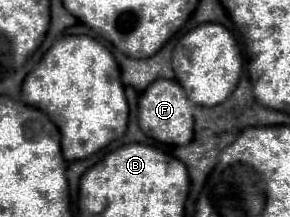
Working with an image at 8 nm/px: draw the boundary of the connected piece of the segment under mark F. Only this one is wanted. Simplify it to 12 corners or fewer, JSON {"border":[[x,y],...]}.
{"border":[[169,79],[151,83],[139,99],[145,135],[187,145],[193,107]]}

